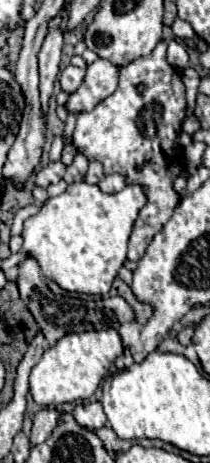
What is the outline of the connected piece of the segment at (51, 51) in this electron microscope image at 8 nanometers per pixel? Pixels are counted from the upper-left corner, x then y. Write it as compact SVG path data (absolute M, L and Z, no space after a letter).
M61 16L49 22L49 32L39 50L39 74L41 74L39 100L41 100L41 112L45 116L49 110L49 98L53 94L53 82L57 80L57 74L59 74L59 60L61 60L61 48L63 48L63 34L59 30L59 24L61 24Z

